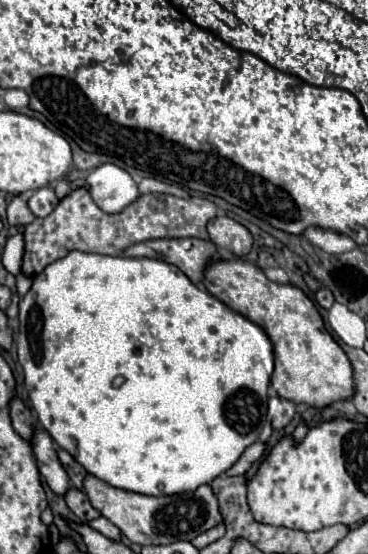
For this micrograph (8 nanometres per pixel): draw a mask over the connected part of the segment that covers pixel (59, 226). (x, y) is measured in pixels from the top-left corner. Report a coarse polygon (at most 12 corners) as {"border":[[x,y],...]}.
{"border":[[85,188],[25,226],[23,274],[71,250],[121,256],[207,238],[217,206],[143,194],[105,214]]}

